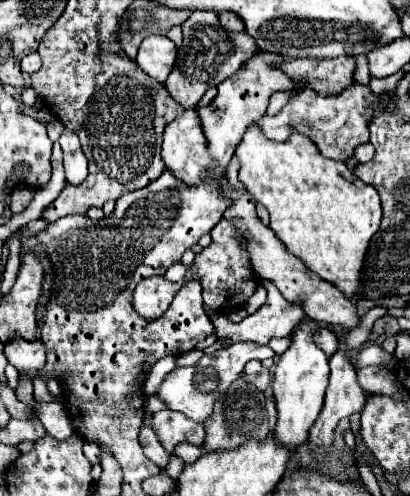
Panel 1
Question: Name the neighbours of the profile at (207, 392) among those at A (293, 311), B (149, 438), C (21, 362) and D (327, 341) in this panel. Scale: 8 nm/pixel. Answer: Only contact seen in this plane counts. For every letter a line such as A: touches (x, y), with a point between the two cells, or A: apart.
A: touches (248, 341)
B: apart
C: apart
D: apart

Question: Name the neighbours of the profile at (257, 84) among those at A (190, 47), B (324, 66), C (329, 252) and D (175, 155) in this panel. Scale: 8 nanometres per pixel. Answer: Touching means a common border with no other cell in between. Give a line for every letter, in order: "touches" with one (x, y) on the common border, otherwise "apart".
A: touches (238, 69)
B: touches (289, 73)
C: touches (243, 136)
D: touches (205, 137)

